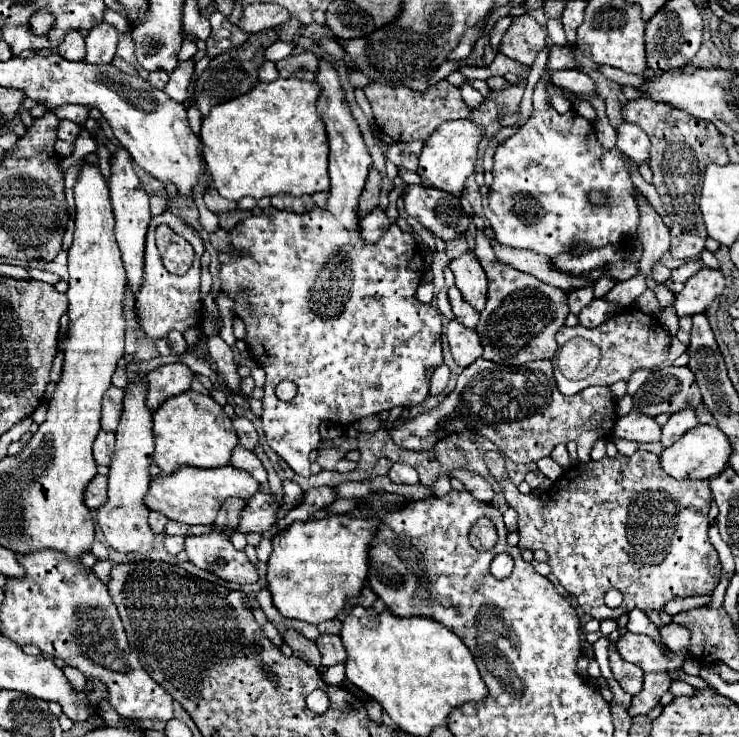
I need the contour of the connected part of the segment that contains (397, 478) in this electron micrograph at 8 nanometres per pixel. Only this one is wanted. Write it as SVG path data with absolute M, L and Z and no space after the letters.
M395 463L395 465L389 469L387 475L389 475L389 479L391 479L393 483L409 483L409 485L413 485L413 483L419 481L415 469L409 467L409 465L403 465L403 463Z

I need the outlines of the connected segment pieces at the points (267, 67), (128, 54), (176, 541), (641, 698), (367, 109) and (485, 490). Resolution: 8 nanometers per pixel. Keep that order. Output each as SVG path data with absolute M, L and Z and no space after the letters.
M265 61L259 71L261 71L259 81L263 81L263 83L271 83L271 81L275 81L279 77L279 71L277 71L275 63L271 63L271 61Z
M131 30L119 34L119 43L116 54L122 57L127 63L133 62L135 58L135 45L132 40Z
M167 535L165 537L165 549L169 555L177 555L183 551L183 537L173 537L173 535Z
M666 672L645 673L643 689L639 695L633 697L631 707L629 707L629 715L645 715L649 713L661 699L670 687L672 679Z
M355 88L354 94L355 94L355 99L356 99L358 105L364 112L367 119L372 120L373 113L372 113L371 105L365 96L364 90L362 88Z
M459 469L459 473L455 473L455 477L467 487L467 491L469 491L475 499L479 499L479 501L483 501L483 503L491 503L491 499L493 499L493 489L491 489L491 485L489 485L483 477L479 477L479 475L475 475L475 473L467 473L467 469Z

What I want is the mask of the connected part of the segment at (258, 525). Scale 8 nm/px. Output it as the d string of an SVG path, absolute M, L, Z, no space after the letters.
M257 491L243 509L239 531L241 533L249 533L249 531L265 533L277 521L279 507L281 505L273 493Z

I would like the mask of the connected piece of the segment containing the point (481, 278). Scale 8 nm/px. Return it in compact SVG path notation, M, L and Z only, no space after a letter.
M467 251L461 257L453 259L449 269L455 275L455 285L463 293L463 299L475 311L481 311L487 301L487 277L485 277L483 267L479 265L477 257L471 251Z

